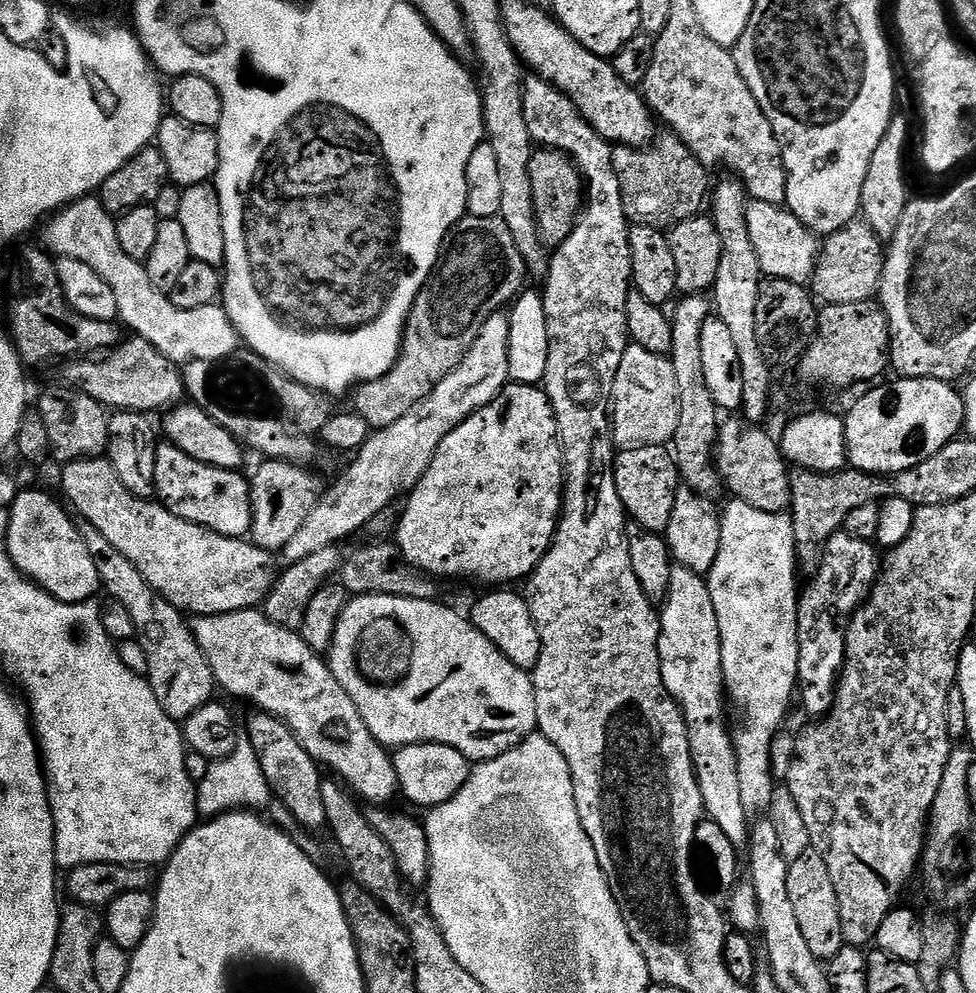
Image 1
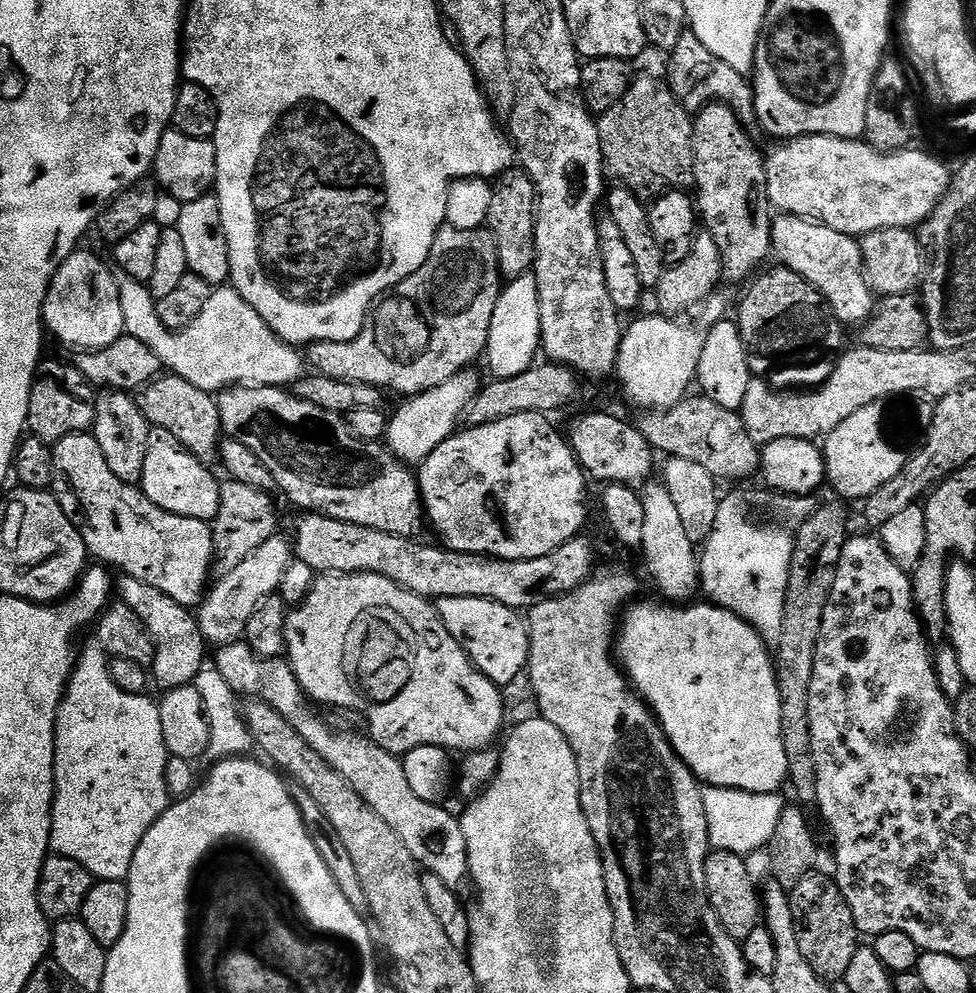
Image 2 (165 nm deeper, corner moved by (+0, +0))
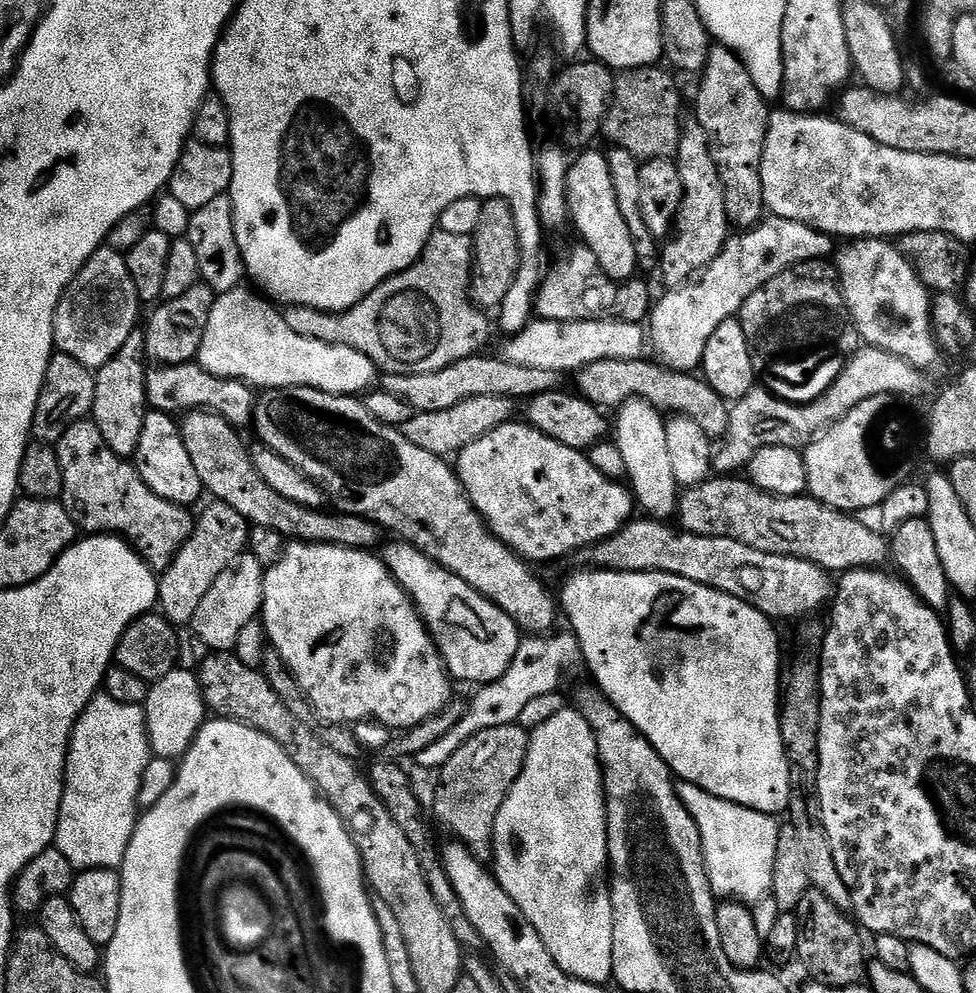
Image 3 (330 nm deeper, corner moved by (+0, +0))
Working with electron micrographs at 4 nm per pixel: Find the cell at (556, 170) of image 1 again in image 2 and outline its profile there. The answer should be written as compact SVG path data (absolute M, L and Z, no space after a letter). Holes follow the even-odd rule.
M505 171L495 185L487 231L496 239L500 275L505 281L516 280L519 276L531 273L536 263L536 202L538 193L536 183L528 177L527 172Z

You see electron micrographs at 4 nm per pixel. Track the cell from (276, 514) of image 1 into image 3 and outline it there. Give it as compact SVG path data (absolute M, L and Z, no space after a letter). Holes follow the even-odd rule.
M219 502L209 503L209 508L201 516L195 517L192 533L186 543L180 547L180 553L172 559L172 565L165 568L160 581L159 615L173 626L191 625L198 610L198 602L206 598L210 586L245 551L250 535L250 525L230 506Z

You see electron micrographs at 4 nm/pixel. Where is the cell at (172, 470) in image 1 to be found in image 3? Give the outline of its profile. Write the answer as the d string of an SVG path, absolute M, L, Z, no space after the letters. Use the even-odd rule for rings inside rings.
M149 411L145 415L142 434L136 447L134 467L148 489L166 502L192 506L202 496L198 470L194 470L194 462L190 462L190 454L180 438L177 421L169 413Z

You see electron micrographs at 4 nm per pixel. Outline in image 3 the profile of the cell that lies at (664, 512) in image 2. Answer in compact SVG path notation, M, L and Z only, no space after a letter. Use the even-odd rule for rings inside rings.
M628 400L615 409L616 424L614 420L614 439L622 459L626 462L628 471L626 480L630 491L641 513L647 514L651 519L659 522L667 521L668 515L675 513L678 508L678 485L674 478L674 470L670 467L670 454L666 454L666 420L657 409L644 400Z

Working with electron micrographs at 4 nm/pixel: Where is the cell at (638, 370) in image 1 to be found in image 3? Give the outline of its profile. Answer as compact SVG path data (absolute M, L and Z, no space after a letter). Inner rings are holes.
M773 215L761 219L755 228L729 235L718 258L714 258L710 266L703 268L694 282L665 291L665 296L656 305L651 305L646 336L650 341L651 351L652 348L656 351L655 359L664 368L674 372L688 374L699 369L704 362L706 342L710 342L710 334L714 334L714 330L718 330L722 322L733 319L746 298L754 294L754 290L766 286L770 278L796 264L820 262L823 261L823 256L831 257L834 252L832 244L833 237L819 232L809 224Z

